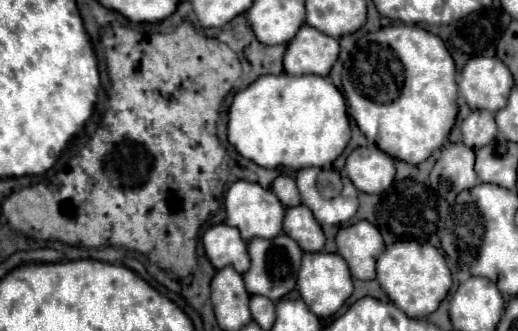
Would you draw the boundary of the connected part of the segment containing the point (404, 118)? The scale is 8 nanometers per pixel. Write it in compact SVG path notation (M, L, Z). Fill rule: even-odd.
M412 24L386 26L360 38L356 48L352 50L350 62L342 72L342 88L348 100L350 114L362 134L384 154L392 156L394 160L404 160L408 164L420 164L436 150L440 150L448 140L448 134L458 116L458 86L454 60L436 34Z

